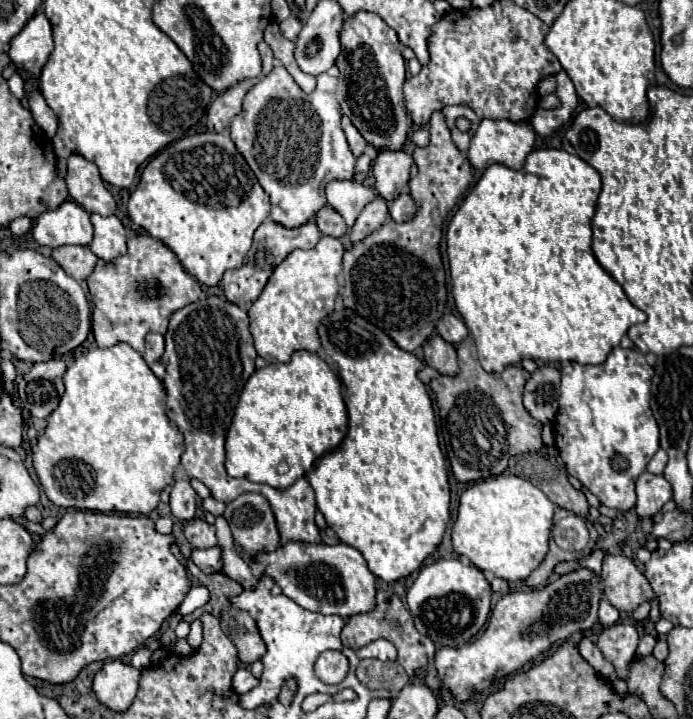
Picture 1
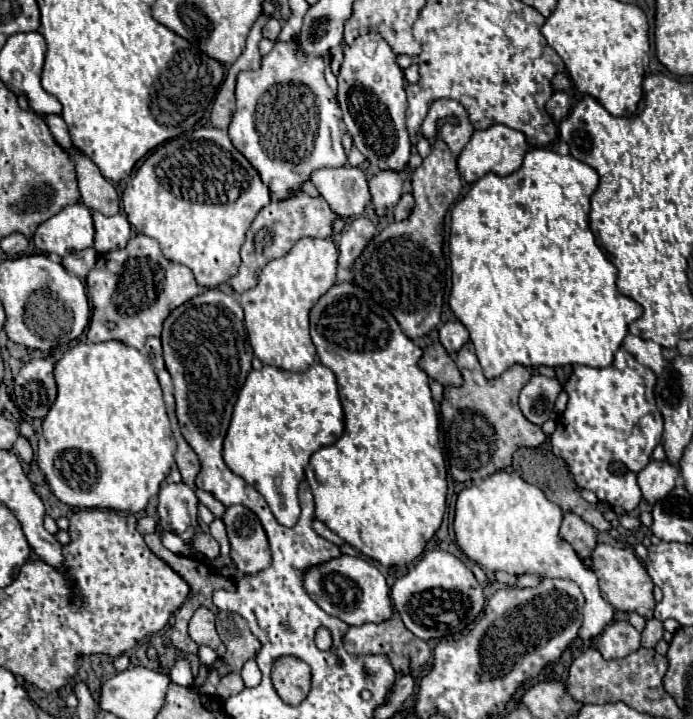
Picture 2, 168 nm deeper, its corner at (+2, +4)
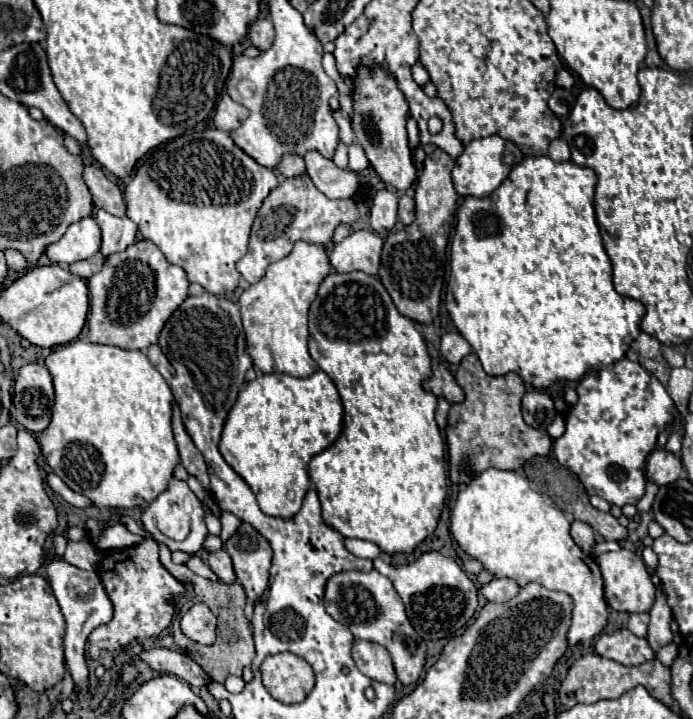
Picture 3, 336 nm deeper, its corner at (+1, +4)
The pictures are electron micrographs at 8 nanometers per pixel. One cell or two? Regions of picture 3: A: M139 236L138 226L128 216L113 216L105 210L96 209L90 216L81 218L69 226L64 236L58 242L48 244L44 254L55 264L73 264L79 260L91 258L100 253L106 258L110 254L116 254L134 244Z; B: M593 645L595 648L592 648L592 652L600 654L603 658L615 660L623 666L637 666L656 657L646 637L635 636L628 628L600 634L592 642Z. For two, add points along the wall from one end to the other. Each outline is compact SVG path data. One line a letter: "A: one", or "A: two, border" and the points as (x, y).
A: two, border (93, 214), (93, 218), (101, 232), (99, 251)
B: one

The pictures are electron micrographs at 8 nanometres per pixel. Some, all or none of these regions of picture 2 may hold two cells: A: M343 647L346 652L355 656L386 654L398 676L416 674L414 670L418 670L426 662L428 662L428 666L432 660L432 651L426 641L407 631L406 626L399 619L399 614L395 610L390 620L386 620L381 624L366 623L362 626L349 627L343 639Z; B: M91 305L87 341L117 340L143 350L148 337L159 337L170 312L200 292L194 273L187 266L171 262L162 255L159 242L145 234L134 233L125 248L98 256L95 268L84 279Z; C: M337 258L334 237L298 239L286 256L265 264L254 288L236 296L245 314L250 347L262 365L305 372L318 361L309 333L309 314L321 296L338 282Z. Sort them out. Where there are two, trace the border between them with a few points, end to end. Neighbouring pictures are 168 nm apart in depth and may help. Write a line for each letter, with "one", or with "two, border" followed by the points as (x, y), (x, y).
A: one
B: one
C: one

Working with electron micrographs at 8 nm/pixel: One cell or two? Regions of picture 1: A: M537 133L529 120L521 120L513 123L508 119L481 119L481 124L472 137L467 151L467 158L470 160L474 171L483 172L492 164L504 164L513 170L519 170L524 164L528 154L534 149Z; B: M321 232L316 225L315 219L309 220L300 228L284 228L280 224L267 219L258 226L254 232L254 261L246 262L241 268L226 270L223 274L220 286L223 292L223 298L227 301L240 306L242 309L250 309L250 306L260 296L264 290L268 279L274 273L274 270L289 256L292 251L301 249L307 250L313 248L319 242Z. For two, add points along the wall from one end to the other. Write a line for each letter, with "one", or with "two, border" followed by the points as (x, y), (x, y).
A: one
B: one

